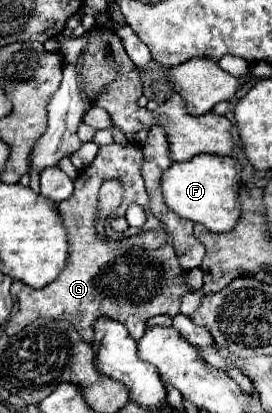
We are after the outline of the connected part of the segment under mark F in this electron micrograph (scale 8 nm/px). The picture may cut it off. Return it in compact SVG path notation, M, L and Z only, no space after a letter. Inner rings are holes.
M196 155L186 163L172 163L172 167L162 175L164 201L180 217L200 223L210 231L222 233L234 229L240 219L240 175L242 167L236 157Z

